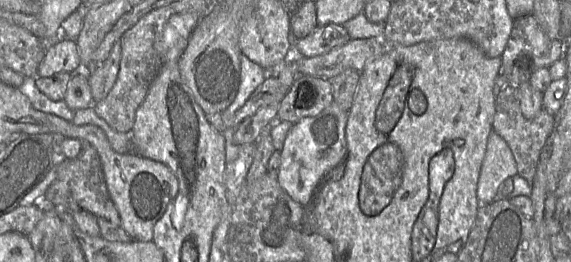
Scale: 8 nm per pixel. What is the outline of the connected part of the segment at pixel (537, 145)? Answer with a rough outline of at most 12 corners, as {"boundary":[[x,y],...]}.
{"boundary":[[518,88],[496,96],[493,131],[532,185],[555,118],[523,115]]}

